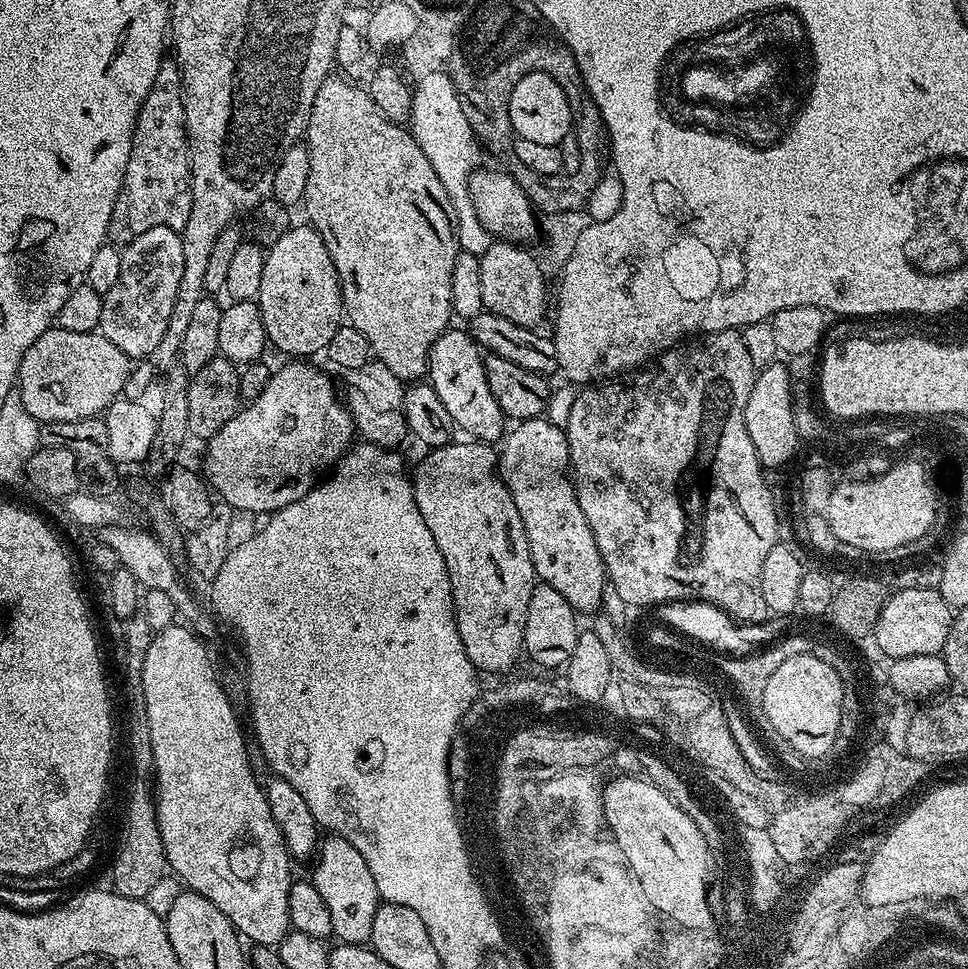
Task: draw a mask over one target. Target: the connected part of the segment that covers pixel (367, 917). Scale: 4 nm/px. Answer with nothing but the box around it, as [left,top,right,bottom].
[312,835,381,946]

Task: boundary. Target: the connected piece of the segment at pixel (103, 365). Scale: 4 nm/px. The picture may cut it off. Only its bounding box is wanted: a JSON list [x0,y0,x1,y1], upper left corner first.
[20,327,134,423]

